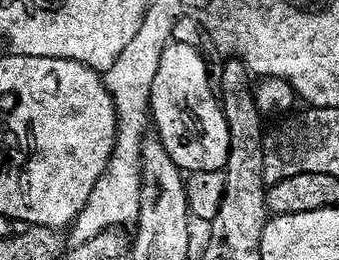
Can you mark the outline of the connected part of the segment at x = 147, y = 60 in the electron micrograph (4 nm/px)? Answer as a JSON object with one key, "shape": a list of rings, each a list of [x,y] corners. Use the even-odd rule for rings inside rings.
{"shape":[[[143,22],[141,29],[137,29],[133,41],[129,41],[129,45],[125,45],[125,49],[117,53],[113,65],[102,72],[103,83],[113,97],[117,117],[115,144],[106,169],[101,173],[97,185],[93,187],[93,193],[89,195],[89,201],[81,209],[81,213],[70,228],[69,239],[72,244],[84,243],[103,231],[123,225],[119,223],[131,225],[138,220],[139,194],[141,193],[141,145],[148,134],[151,86],[153,77],[157,73],[161,50],[159,27],[151,22]]]}

